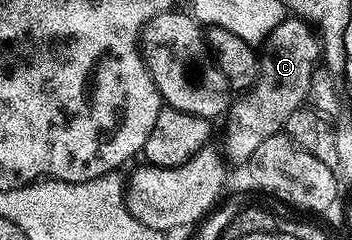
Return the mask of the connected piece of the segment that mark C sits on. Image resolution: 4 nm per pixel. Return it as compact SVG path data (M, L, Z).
M285 17L269 33L262 50L258 55L260 69L255 84L243 92L226 112L228 128L224 131L222 151L233 164L247 164L254 149L258 149L266 137L283 132L286 117L305 106L310 77L321 62L320 41L316 31L311 23L297 17Z

